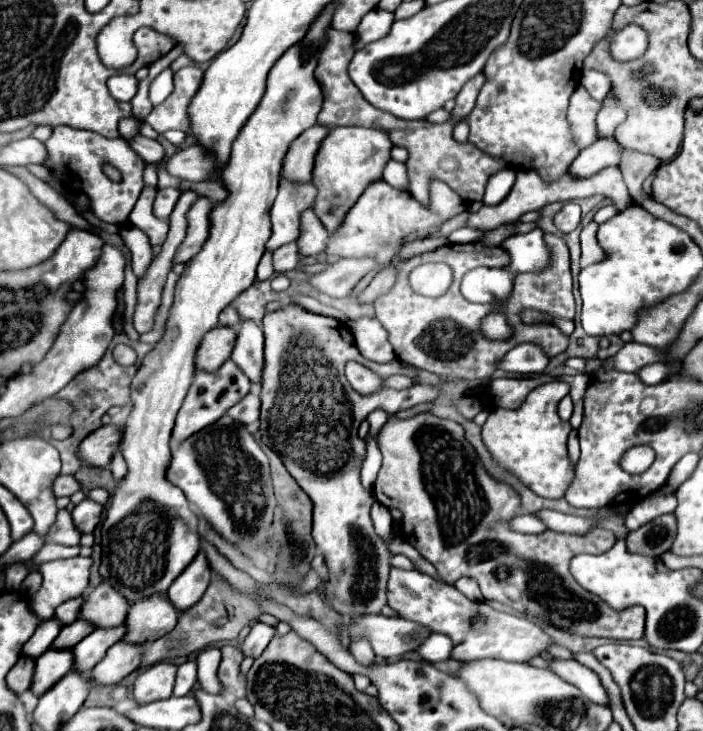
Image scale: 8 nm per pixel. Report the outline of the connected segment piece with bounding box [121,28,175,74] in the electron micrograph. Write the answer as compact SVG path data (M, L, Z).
M139 28L133 34L133 42L135 42L135 46L139 50L139 56L137 56L137 60L131 66L121 70L123 74L131 74L131 72L137 72L137 68L153 64L155 60L165 56L175 44L175 40L171 36L155 32L153 28Z

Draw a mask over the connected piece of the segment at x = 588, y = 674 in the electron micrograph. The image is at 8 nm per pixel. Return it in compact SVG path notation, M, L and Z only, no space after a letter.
M553 660L551 670L569 684L577 686L583 692L583 696L589 698L593 704L609 706L609 694L593 670L581 666L575 660Z

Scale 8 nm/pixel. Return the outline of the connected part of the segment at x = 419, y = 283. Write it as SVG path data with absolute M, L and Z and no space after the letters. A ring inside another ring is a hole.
M423 264L409 276L411 288L423 296L441 296L451 286L453 272L447 264Z

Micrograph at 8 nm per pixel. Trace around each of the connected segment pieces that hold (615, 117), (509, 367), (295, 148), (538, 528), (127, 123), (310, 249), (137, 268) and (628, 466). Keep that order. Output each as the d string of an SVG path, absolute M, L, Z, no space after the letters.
M609 94L605 100L605 106L601 108L601 112L597 114L597 132L601 138L609 138L615 140L615 130L619 124L625 122L625 110L621 106L615 104L613 94Z
M521 344L509 350L497 362L497 368L503 372L513 372L513 374L541 374L547 368L547 364L549 364L549 358L543 354L539 346Z
M313 126L305 130L299 138L295 138L285 154L281 178L291 182L309 182L311 170L313 170L313 158L321 144L321 140L327 136L329 128Z
M527 514L527 516L515 516L509 520L509 526L513 530L519 530L519 532L543 532L545 530L545 524L539 522L535 516Z
M123 118L119 122L119 134L123 138L129 138L129 136L133 136L137 132L139 132L139 120L137 118Z
M307 208L301 214L301 236L297 238L299 254L303 256L317 256L325 250L325 240L329 232L323 228L319 218L313 214L311 208Z
M123 224L119 230L119 236L123 238L123 242L129 246L129 250L133 254L133 272L137 274L137 278L143 276L143 272L147 270L147 264L151 264L151 260L153 260L151 242L149 242L147 234L143 234L133 224Z
M633 446L631 450L627 450L623 456L621 456L621 468L629 474L639 474L639 472L645 472L651 462L655 460L655 452L653 448L647 448L647 446Z

